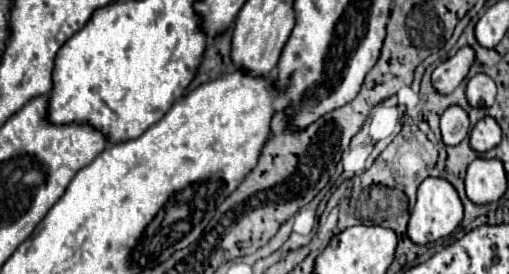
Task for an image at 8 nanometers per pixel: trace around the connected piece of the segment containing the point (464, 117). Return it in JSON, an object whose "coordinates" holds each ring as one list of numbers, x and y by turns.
{"coordinates":[[448,106,440,118,444,144,460,144,470,130,468,112,460,106]]}

